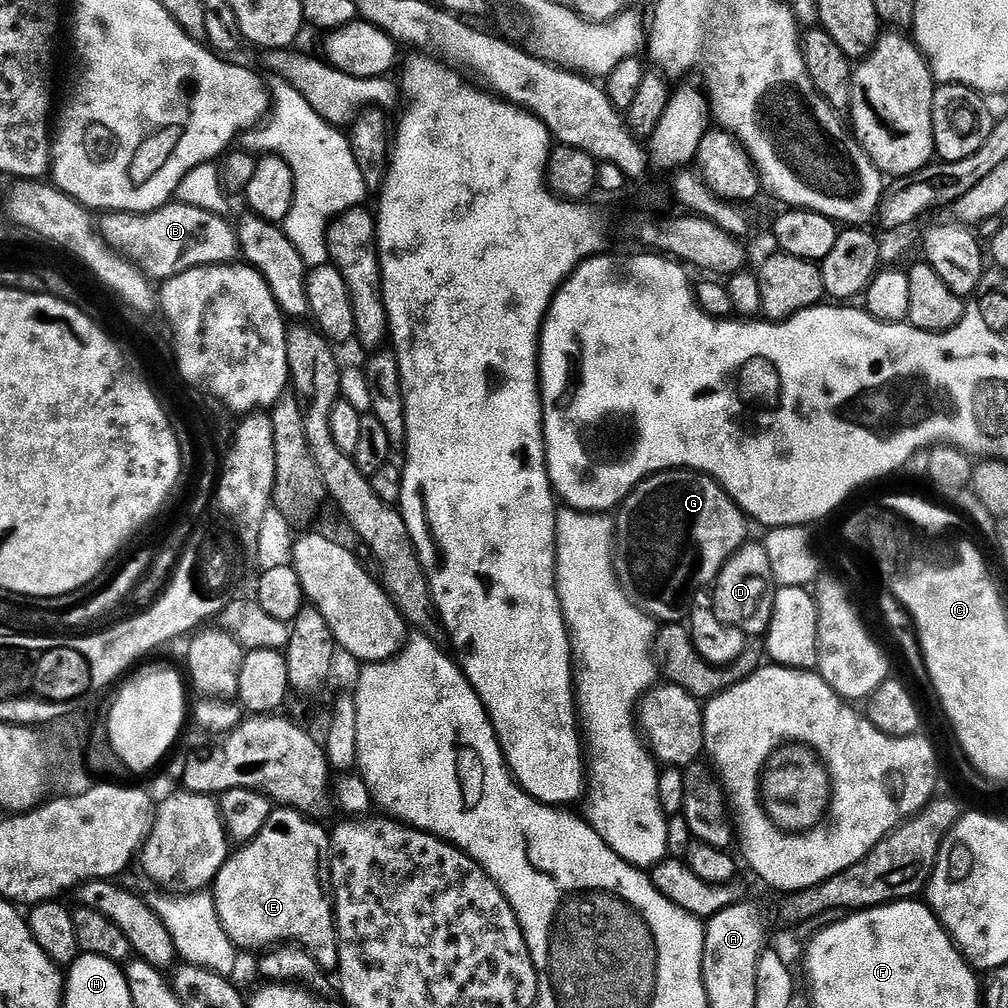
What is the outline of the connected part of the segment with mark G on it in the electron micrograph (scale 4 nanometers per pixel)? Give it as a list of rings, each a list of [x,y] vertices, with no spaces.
[[[673,469],[648,477],[636,485],[616,515],[613,568],[617,577],[624,577],[625,572],[628,574],[631,583],[625,587],[628,600],[664,624],[681,623],[687,617],[687,608],[696,592],[709,587],[724,563],[749,539],[749,517],[732,500],[731,494],[712,476],[687,469]]]

